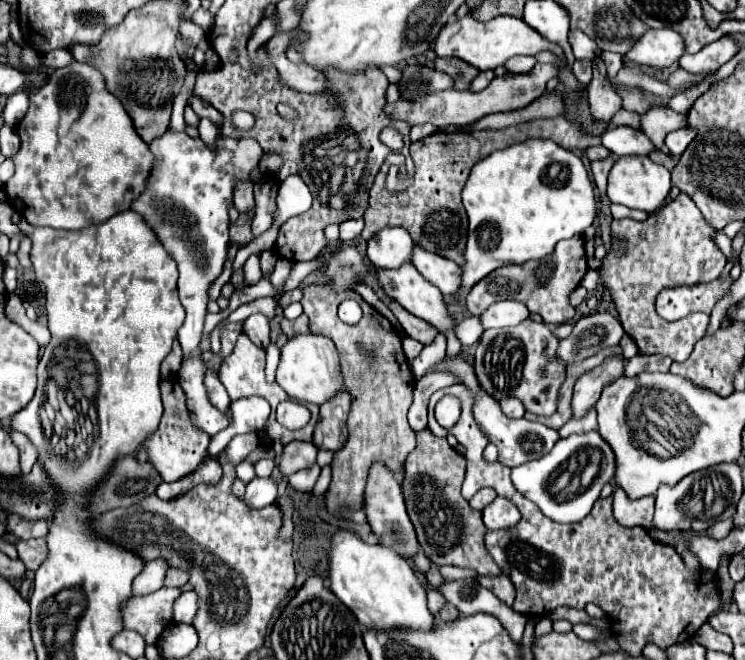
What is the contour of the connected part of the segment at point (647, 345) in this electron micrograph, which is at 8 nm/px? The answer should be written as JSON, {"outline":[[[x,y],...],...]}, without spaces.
{"outline":[[[681,192],[643,222],[631,218],[613,220],[611,232],[615,240],[627,242],[627,254],[619,258],[615,252],[609,252],[603,258],[599,274],[601,282],[611,290],[623,330],[637,342],[639,354],[661,354],[669,356],[673,362],[683,362],[693,352],[695,342],[705,336],[709,315],[696,312],[669,322],[655,312],[655,298],[665,288],[705,284],[719,278],[727,258],[715,242],[717,230],[707,224],[695,202]]]}

